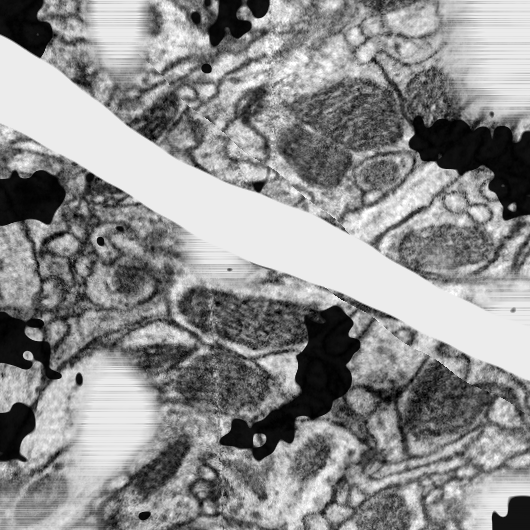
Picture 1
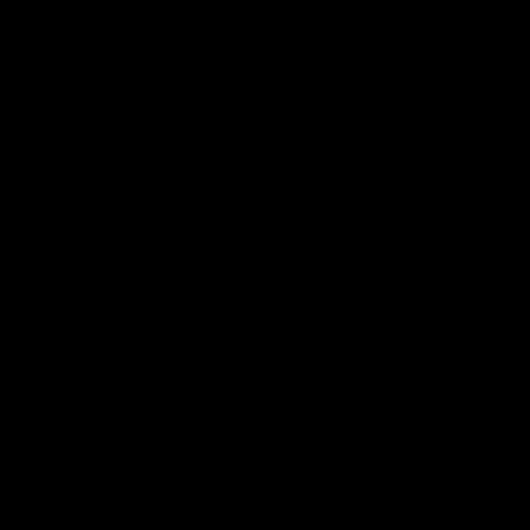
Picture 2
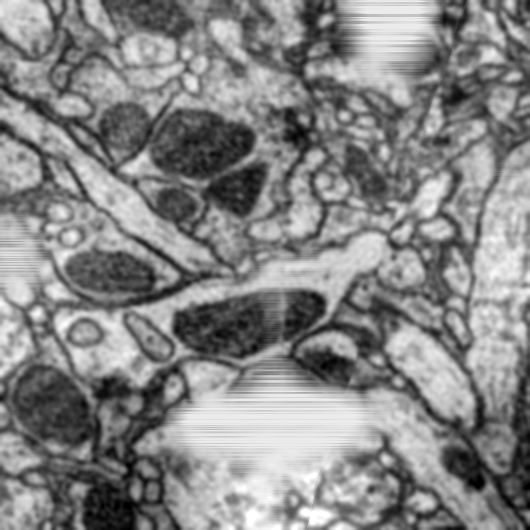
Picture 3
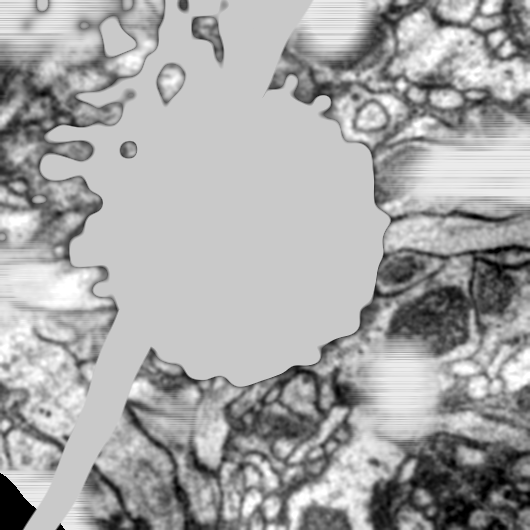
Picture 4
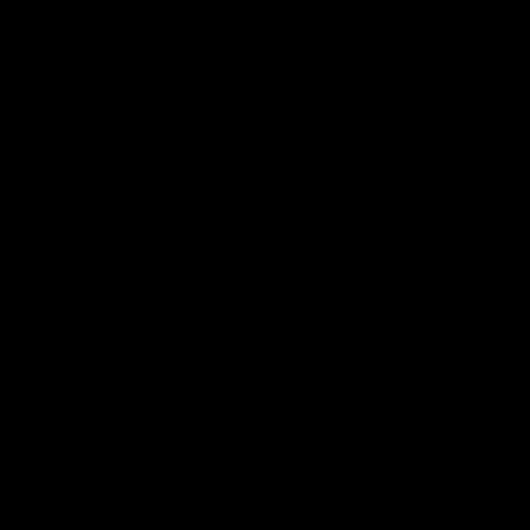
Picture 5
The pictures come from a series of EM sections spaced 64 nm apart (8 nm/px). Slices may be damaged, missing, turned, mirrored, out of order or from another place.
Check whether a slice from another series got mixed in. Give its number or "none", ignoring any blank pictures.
none

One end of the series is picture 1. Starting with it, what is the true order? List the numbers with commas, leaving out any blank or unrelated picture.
1, 3, 4

